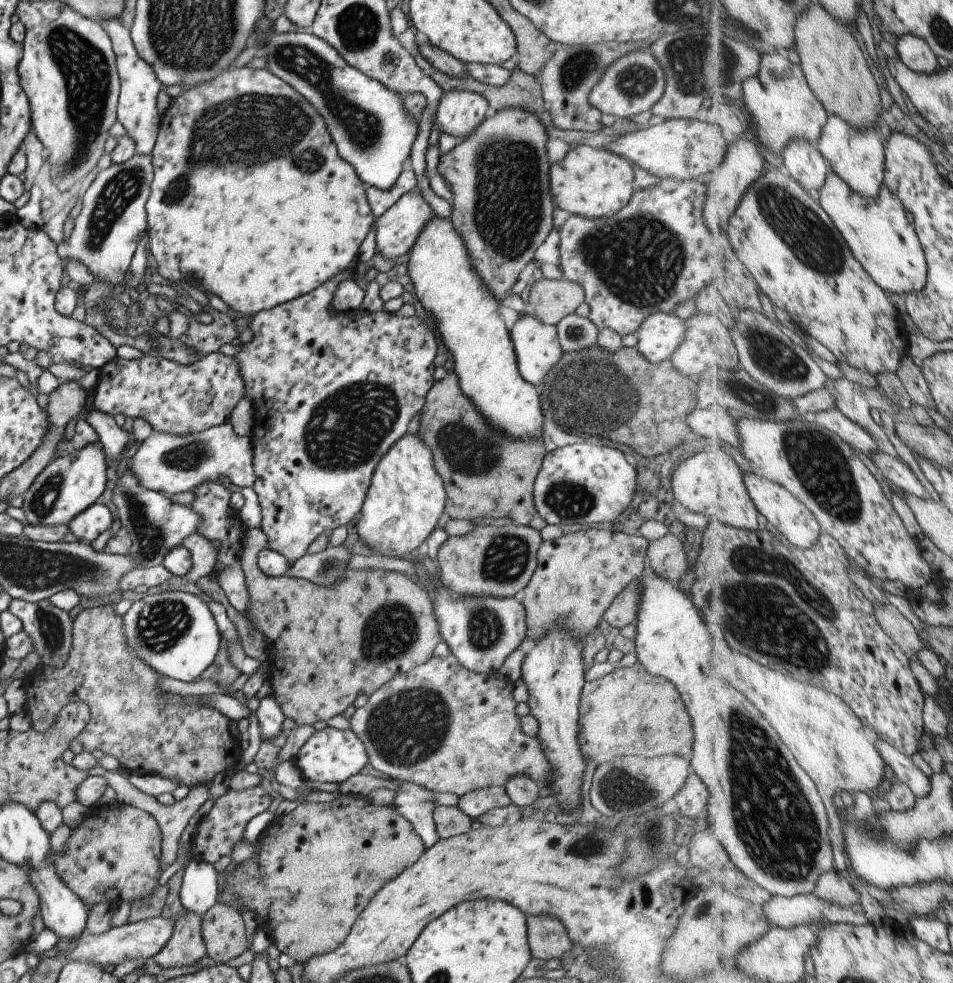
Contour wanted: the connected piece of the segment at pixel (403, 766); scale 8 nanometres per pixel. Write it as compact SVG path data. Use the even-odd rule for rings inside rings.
M445 656L445 658L431 657L427 662L407 670L407 672L401 672L401 674L395 674L391 680L387 680L385 684L379 686L377 690L371 693L371 696L367 697L367 701L364 706L355 708L351 717L347 720L349 722L349 730L357 736L364 746L365 752L368 755L369 764L385 774L389 779L397 778L397 780L403 780L403 782L411 782L411 784L417 784L417 786L423 786L425 790L431 790L431 792L447 792L447 794L455 794L455 796L461 796L475 789L481 789L485 787L503 787L505 782L515 776L515 774L525 774L529 776L533 782L538 783L540 786L551 782L551 776L553 776L553 766L547 762L541 746L537 744L537 738L525 736L521 732L520 718L515 714L515 701L510 696L513 690L512 682L507 678L500 676L499 674L492 676L483 676L477 672L469 672L469 670L463 668L459 661L453 656Z

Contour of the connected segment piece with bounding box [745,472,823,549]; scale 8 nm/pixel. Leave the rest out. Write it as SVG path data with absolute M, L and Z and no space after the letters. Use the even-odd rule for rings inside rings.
M747 472L745 474L747 490L754 499L754 503L759 512L766 520L775 526L779 533L785 535L788 540L799 548L813 548L819 537L822 536L822 524L813 514L813 511L802 501L797 498L790 490L787 490L782 484L773 482L757 473Z

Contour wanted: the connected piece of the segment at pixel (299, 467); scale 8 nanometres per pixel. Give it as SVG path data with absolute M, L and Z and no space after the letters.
M350 267L345 272L341 272L341 274L337 274L335 278L331 278L331 280L327 280L325 284L321 284L319 288L315 288L310 293L304 294L303 296L294 298L293 300L289 300L289 302L283 302L283 304L279 304L274 306L273 308L261 310L254 315L251 316L249 330L252 332L252 338L249 342L245 344L241 344L241 349L235 354L235 360L237 360L237 364L239 364L239 374L241 374L241 378L243 378L243 384L245 384L245 388L243 388L243 398L247 398L251 404L251 408L253 409L253 428L250 430L250 434L248 435L251 446L253 458L251 460L251 464L253 467L254 474L254 482L250 486L253 489L253 492L257 495L257 500L260 506L261 519L259 524L259 530L263 532L263 536L265 536L265 540L267 541L267 548L269 550L275 550L281 558L285 558L287 560L287 564L289 564L289 568L295 564L296 560L299 560L301 556L305 554L305 550L307 550L307 546L309 546L310 542L313 542L321 532L325 530L325 528L329 528L329 530L333 530L333 528L337 528L337 526L343 526L347 524L351 518L357 514L357 511L360 510L360 506L362 505L364 496L369 488L371 476L373 470L375 470L375 466L379 464L379 460L383 458L383 454L401 438L401 435L404 434L405 430L407 430L407 424L409 424L409 420L420 411L423 406L425 395L429 392L429 390L433 387L433 358L437 354L437 334L435 334L435 329L432 327L432 323L430 319L425 316L425 312L422 311L422 316L412 315L408 318L401 318L401 316L397 316L394 312L385 311L385 309L377 310L376 312L366 311L364 309L357 310L347 310L347 312L339 312L330 310L329 302L331 302L331 298L333 298L333 292L335 292L335 288L337 288L337 284L341 282L341 280L345 280L347 278L351 278L353 274L354 267Z

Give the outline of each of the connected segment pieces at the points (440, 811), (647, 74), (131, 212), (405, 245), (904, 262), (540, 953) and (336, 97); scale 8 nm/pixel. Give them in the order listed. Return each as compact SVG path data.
M437 805L433 810L432 818L438 839L459 836L470 830L470 818L455 805L448 807Z
M649 51L627 52L625 56L619 56L605 68L597 84L589 90L587 102L601 114L627 119L649 110L661 98L664 78L661 66Z
M133 155L121 164L111 164L96 174L82 194L81 209L69 236L57 244L57 256L82 263L111 289L127 272L137 242L146 232L145 203L151 182L151 155Z
M413 188L402 194L395 204L374 220L375 254L380 255L384 259L396 260L396 258L405 254L411 248L411 244L415 242L419 232L427 226L427 222L434 215L433 209L423 200L419 190Z
M831 170L818 199L850 244L853 254L883 290L888 294L909 294L925 289L928 281L925 252L915 235L915 226L905 214L906 206L902 206L899 196L887 185L881 188L879 198L865 198Z
M527 918L526 933L530 956L541 962L559 959L571 950L571 942L555 918Z
M266 15L261 16L247 38L247 46L264 40L264 46L255 51L256 56L265 58L266 69L271 74L311 102L322 118L339 158L351 164L355 176L365 186L389 190L401 174L403 162L409 158L413 140L418 136L417 122L407 114L397 92L349 66L329 44L309 31L273 33L273 21Z

